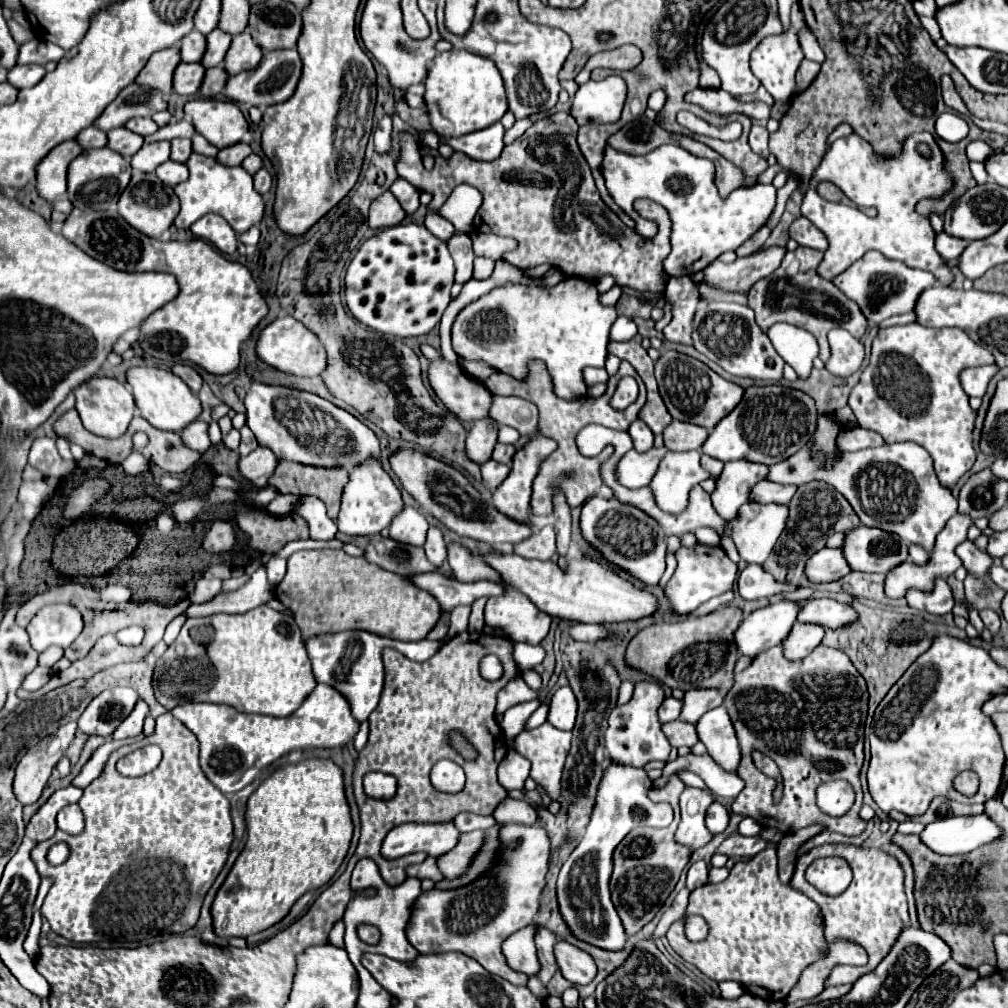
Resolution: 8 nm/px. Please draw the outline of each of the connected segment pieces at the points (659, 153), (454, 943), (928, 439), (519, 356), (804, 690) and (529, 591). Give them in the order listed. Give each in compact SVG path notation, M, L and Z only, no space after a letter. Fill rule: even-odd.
M676 144L658 146L656 150L652 150L646 156L628 156L628 154L616 152L612 148L606 148L604 160L602 160L602 176L606 180L606 188L608 188L610 196L614 198L614 202L636 222L634 230L638 230L640 236L644 238L653 238L658 232L658 227L656 223L640 218L638 212L634 212L632 202L636 198L650 198L650 200L662 204L664 208L668 208L670 220L672 220L672 252L664 260L664 272L668 276L692 276L692 274L704 270L722 252L736 250L746 238L750 238L760 226L764 226L766 218L770 216L770 212L774 208L774 200L776 200L776 188L772 184L768 184L768 186L754 184L748 188L738 188L728 198L720 198L718 190L716 190L713 162L700 158L700 156L694 156Z
M502 824L500 848L494 866L456 890L424 890L420 894L422 910L412 914L406 924L406 938L420 954L462 952L474 958L488 972L508 980L514 986L526 986L528 976L512 970L502 954L502 942L516 930L528 926L538 914L540 894L546 884L550 838L546 830L536 826Z
M920 324L892 326L880 328L878 336L872 342L870 364L860 376L860 382L850 392L850 408L862 428L878 432L884 442L904 442L912 440L928 450L934 460L934 470L938 480L952 488L964 472L968 472L976 460L976 452L972 448L972 428L976 412L968 406L968 396L960 386L960 372L972 366L994 364L994 356L986 352L986 348L974 344L970 336L962 328L926 328ZM914 362L924 374L914 374Z
M566 278L552 288L530 288L530 286L504 286L494 288L492 292L484 294L476 302L468 304L456 318L452 326L452 346L454 352L468 360L484 360L498 372L514 376L516 380L526 380L528 376L528 362L542 360L548 368L548 374L554 382L554 394L564 400L574 400L586 396L586 384L582 380L584 366L598 366L604 368L608 356L608 332L612 322L616 320L616 308L604 306L598 300L596 284L582 278Z
M780 646L764 650L746 670L734 674L734 686L728 690L722 706L730 714L742 748L742 762L736 774L746 786L732 804L734 812L750 816L762 826L776 822L786 834L812 824L822 824L828 830L846 836L860 834L864 830L866 822L858 818L858 810L862 806L858 774L864 760L864 720L868 712L868 692L864 678L842 650L818 646L806 658L796 662L786 660ZM754 750L770 756L780 768L784 784L780 804L772 804L776 782L754 766Z
M500 554L486 556L486 562L506 580L506 584L514 584L522 594L526 594L542 612L548 612L554 618L566 618L574 622L624 622L638 620L656 610L656 600L652 594L642 588L622 580L610 568L594 562L594 560L568 560L562 570L554 562L530 562L516 554Z

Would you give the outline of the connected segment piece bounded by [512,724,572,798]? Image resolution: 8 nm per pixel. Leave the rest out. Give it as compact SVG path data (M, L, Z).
M542 724L534 730L520 732L512 744L514 750L530 760L530 778L546 788L550 798L560 794L560 778L566 754L570 750L570 732Z

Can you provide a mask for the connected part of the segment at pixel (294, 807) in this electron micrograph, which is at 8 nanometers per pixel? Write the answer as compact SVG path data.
M316 758L298 764L286 764L272 772L248 798L244 820L248 834L246 846L236 858L230 874L226 876L210 906L214 934L220 938L246 938L280 922L300 896L318 890L336 874L348 852L354 830L350 808L344 796L342 770L330 760Z

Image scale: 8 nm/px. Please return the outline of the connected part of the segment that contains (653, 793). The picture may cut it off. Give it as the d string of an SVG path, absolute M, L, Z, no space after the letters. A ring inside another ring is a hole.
M670 776L670 780L668 780L668 784L666 786L662 786L662 788L652 788L650 792L648 792L648 796L650 796L650 800L654 800L654 802L670 802L672 804L672 808L676 810L678 808L678 796L680 796L680 792L684 790L684 784L678 780L678 776Z

